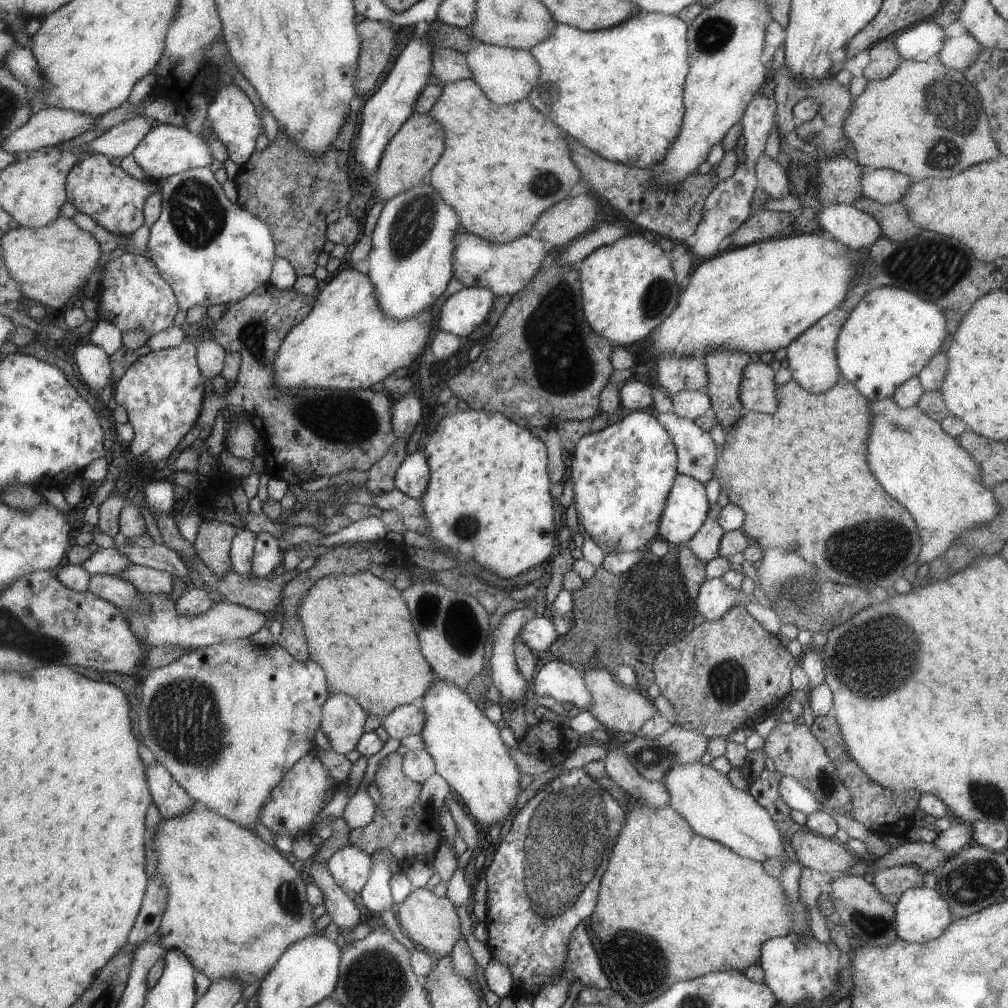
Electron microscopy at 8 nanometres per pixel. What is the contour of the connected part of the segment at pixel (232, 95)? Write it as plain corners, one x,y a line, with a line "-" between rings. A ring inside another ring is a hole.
228,83
218,88
207,108
207,117
212,123
211,127
214,132
218,134
218,140
226,144
229,158
242,168
243,164
253,156
256,140
263,128
262,119
256,114
250,98
238,85

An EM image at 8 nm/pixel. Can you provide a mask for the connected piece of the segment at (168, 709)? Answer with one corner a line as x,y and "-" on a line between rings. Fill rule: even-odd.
248,639
214,643
204,648
194,649
166,666
148,671
147,676
139,683
142,704
139,710
138,728
140,728
142,742
152,751
157,762
171,773
174,780
177,780
186,792
190,793
196,804
252,830
255,826
254,821
259,820
258,816
265,805
265,800
269,798
270,791
273,791
273,788
281,782
293,764
314,746
314,734
320,728
320,712
330,695
325,669
321,665
312,659
299,661
278,642
266,646
254,645

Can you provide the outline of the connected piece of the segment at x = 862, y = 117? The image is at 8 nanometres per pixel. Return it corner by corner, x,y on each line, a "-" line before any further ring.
906,59
902,60
902,63
897,70
889,77
886,77
885,79
874,79
868,83
866,90
859,98
856,98
856,100
853,101
851,111
845,118
843,129
845,135
851,140
855,148
854,159
856,162
860,163
861,166
868,165
875,169
886,167
901,173
906,173
914,182
917,182
924,179
950,178
950,176
956,176
956,174
960,174
962,170
970,168
970,166
974,166
974,164
978,164
978,162
998,158
1001,151
992,135
991,124
987,114
988,112
984,110
982,99
980,98
976,87
972,86
972,84
964,78
964,72
950,69
942,61
935,59
926,62

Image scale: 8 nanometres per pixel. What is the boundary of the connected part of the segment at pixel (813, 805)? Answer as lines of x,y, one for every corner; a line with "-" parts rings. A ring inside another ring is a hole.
783,775
779,782
781,798
794,810
805,812
807,815
822,810
822,805
810,789
807,789
793,776

